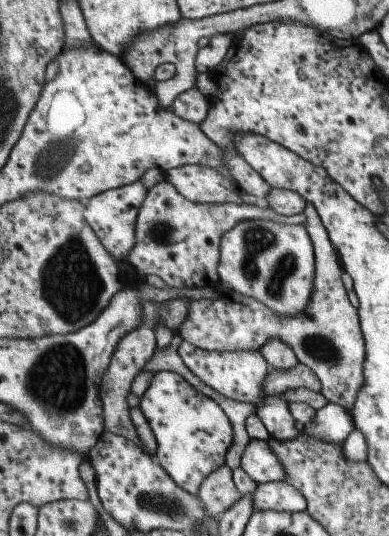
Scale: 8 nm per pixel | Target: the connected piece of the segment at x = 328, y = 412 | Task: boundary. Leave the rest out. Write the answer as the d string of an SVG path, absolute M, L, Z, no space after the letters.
M331 402L319 409L315 423L304 425L303 428L309 437L337 445L344 445L355 429L352 412Z

